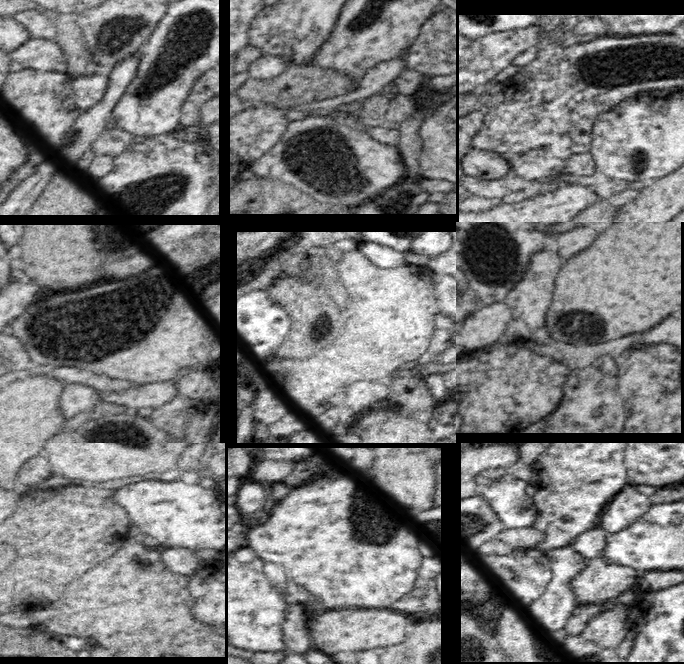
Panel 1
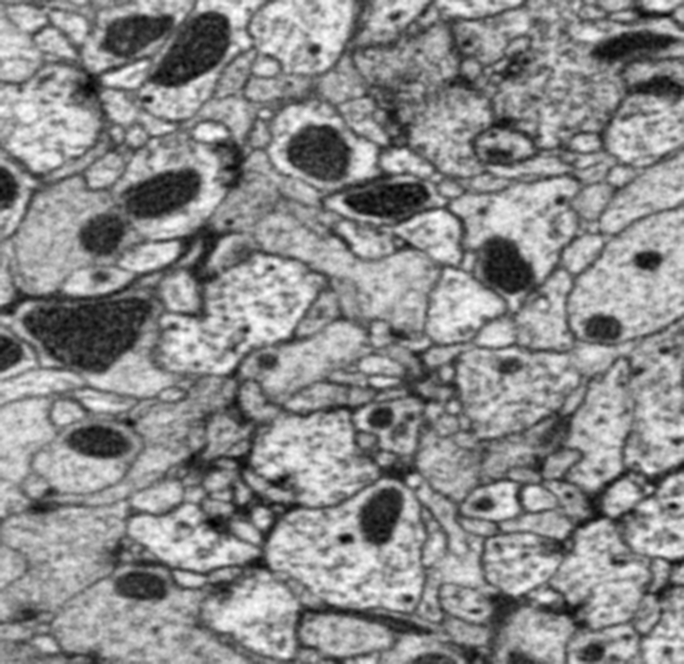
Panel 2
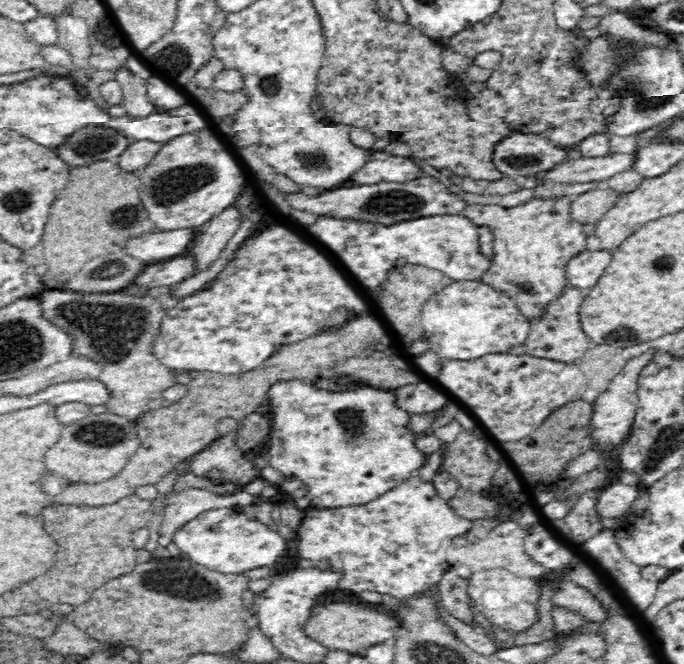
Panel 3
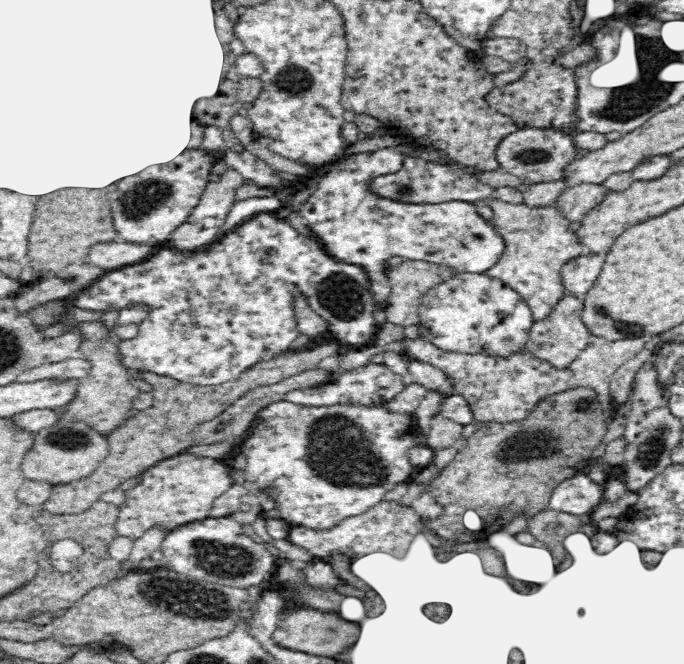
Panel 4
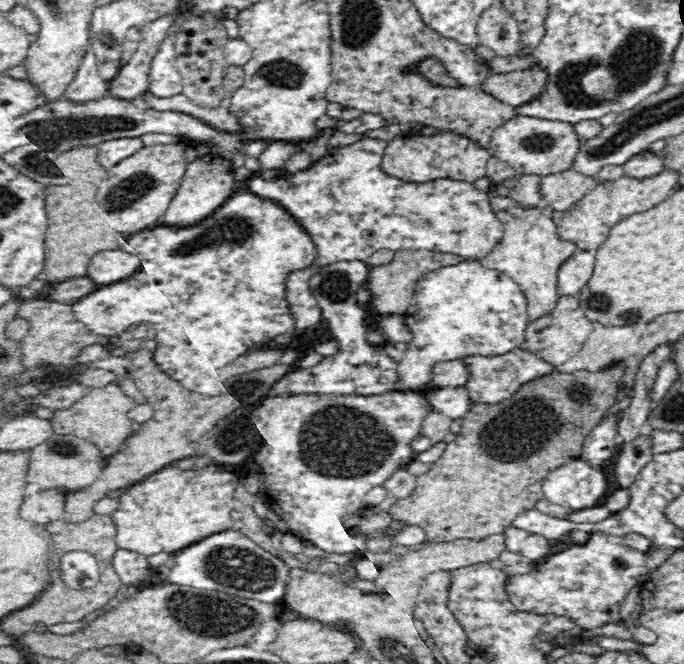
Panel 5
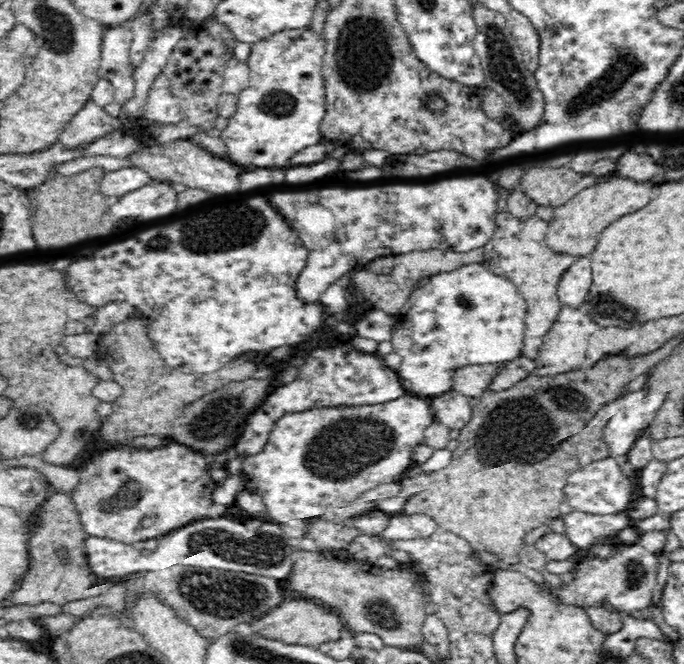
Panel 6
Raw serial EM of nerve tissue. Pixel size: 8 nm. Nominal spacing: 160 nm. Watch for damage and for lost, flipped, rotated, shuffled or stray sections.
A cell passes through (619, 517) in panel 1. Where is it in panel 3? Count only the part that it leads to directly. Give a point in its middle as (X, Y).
(615, 501)

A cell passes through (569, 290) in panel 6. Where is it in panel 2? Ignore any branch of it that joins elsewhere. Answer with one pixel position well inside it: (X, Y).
(578, 256)

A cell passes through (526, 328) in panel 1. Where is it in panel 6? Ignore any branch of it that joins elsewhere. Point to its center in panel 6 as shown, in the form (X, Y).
(566, 346)

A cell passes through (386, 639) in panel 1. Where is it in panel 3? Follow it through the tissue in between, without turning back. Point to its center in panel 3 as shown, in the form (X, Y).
(353, 629)

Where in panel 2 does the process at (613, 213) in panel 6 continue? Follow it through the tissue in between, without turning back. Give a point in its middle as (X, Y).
(663, 186)

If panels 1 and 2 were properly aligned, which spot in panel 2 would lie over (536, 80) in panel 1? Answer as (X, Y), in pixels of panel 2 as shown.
(539, 60)

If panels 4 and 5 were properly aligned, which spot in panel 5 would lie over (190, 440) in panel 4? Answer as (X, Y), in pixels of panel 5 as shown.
(200, 452)

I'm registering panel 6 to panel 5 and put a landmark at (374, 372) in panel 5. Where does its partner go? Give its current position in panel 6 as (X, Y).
(371, 380)

